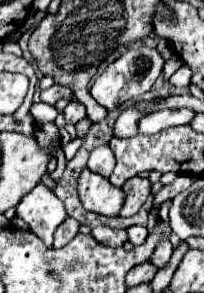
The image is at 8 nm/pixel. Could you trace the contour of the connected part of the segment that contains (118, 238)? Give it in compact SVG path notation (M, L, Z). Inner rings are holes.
M96 226L92 230L92 236L98 242L106 244L106 246L122 246L128 240L126 230L122 230L122 228L108 228L108 226Z

